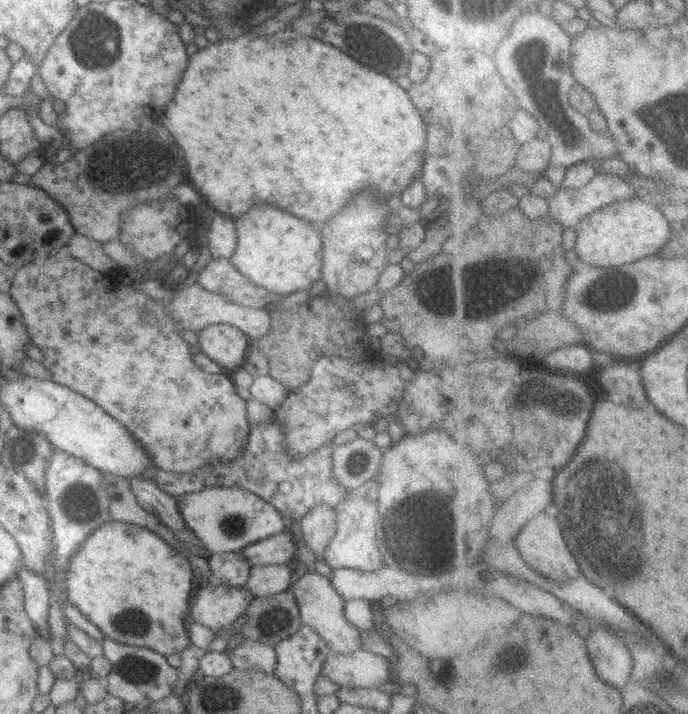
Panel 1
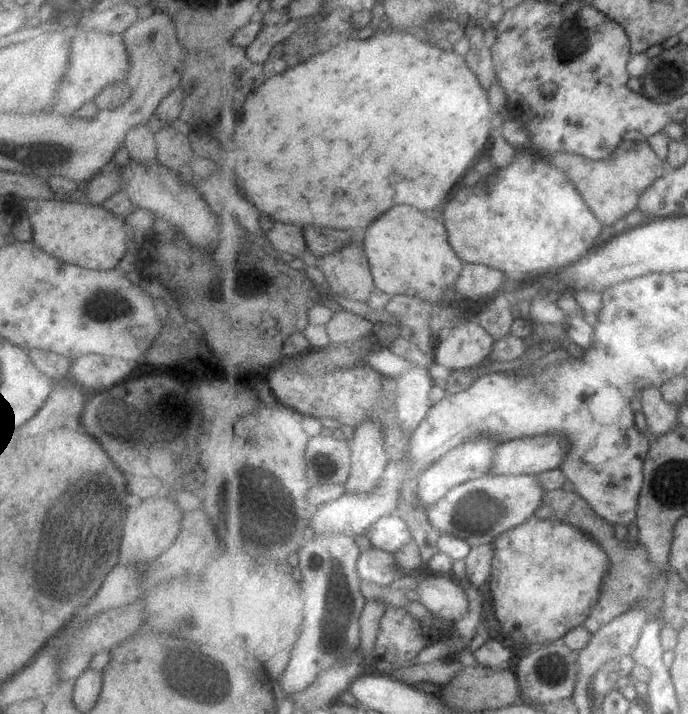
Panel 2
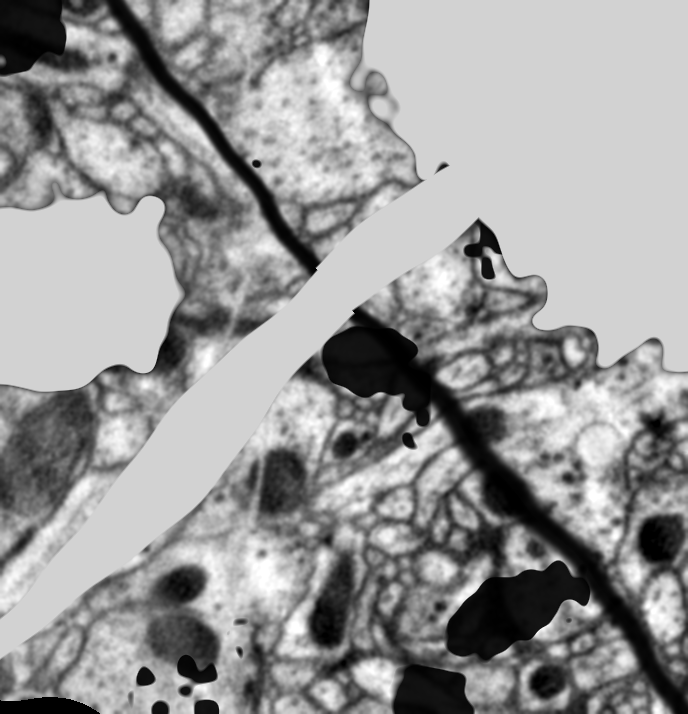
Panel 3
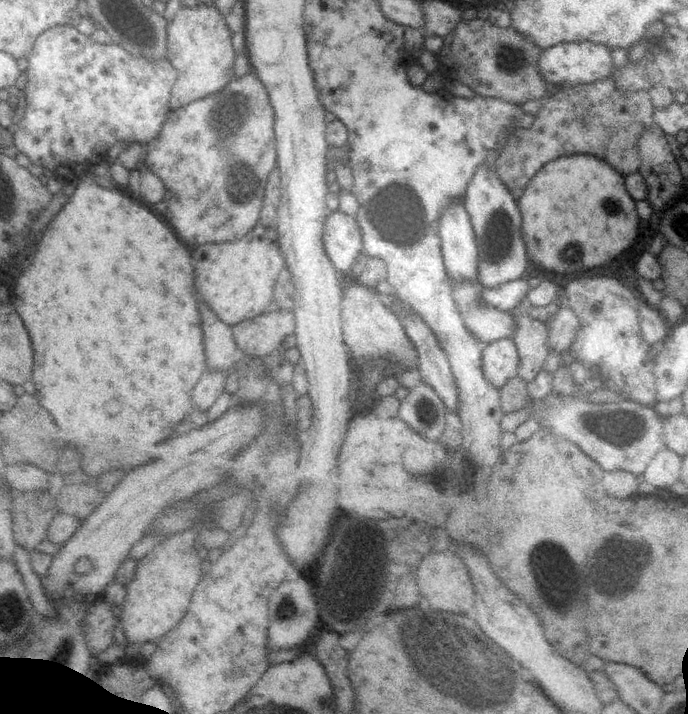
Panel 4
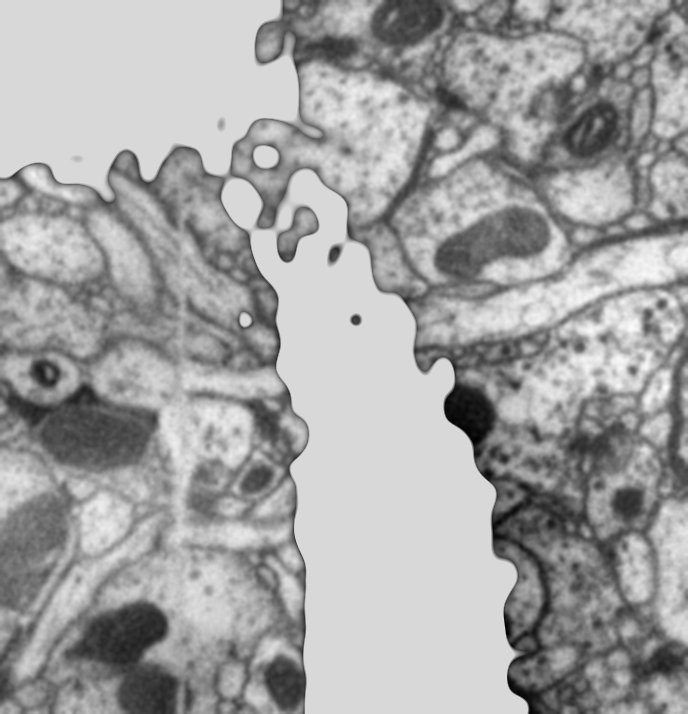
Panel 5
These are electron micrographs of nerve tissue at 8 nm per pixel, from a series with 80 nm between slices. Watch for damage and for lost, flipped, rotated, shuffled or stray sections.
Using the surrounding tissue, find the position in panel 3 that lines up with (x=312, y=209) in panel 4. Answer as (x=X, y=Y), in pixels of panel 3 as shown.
(x=499, y=341)

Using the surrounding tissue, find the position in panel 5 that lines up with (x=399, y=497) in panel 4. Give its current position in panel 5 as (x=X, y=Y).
(x=177, y=466)

